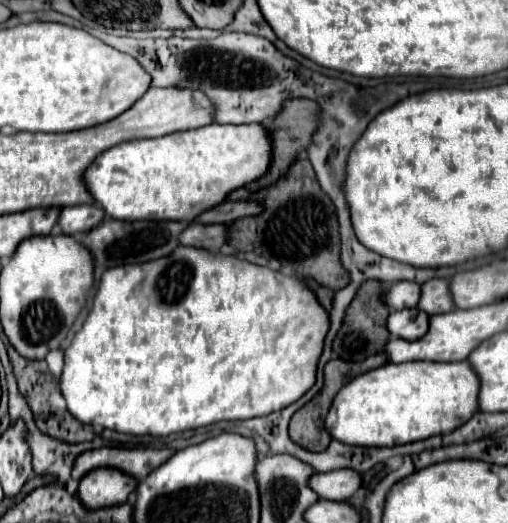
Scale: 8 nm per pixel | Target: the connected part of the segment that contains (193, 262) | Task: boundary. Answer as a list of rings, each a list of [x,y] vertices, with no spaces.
[[[179,247],[175,253],[161,257],[159,261],[147,261],[143,265],[121,265],[113,267],[101,277],[99,291],[93,301],[93,309],[89,311],[83,329],[73,337],[71,345],[65,349],[65,367],[61,373],[61,393],[67,401],[67,409],[75,419],[105,427],[129,435],[169,435],[177,431],[197,429],[219,421],[237,421],[251,419],[259,415],[267,415],[279,411],[291,403],[295,403],[305,391],[309,391],[317,377],[317,363],[323,353],[323,341],[329,331],[329,315],[317,301],[315,293],[307,287],[305,281],[287,277],[279,271],[271,271],[269,267],[253,265],[235,255],[211,253],[197,247]]]

